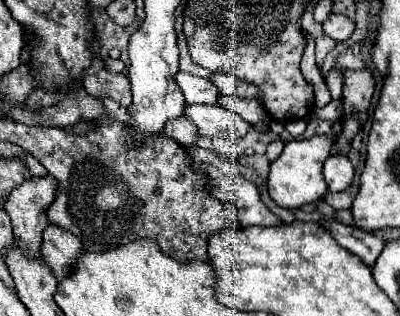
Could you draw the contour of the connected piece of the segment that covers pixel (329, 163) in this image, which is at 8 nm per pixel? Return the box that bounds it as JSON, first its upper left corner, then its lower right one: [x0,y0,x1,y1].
[323,154,355,192]

